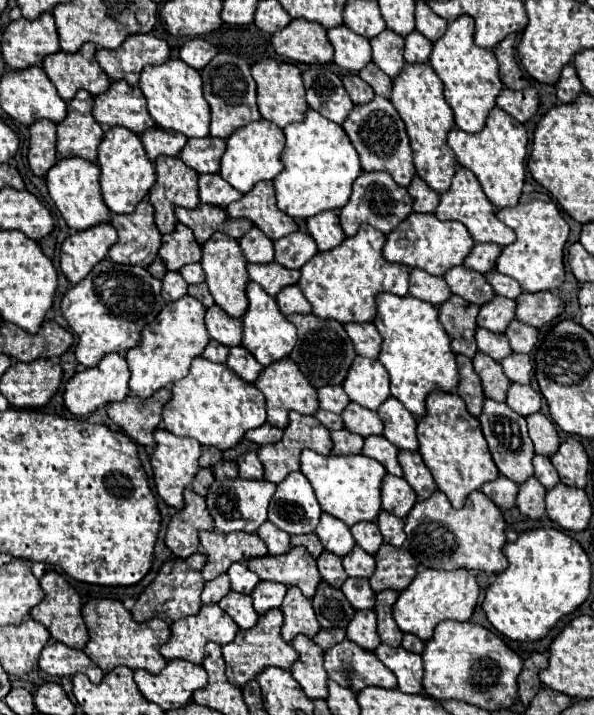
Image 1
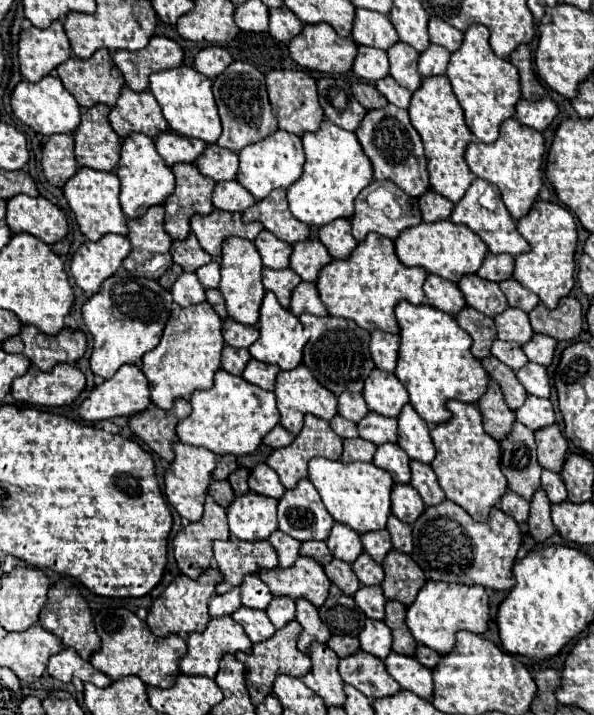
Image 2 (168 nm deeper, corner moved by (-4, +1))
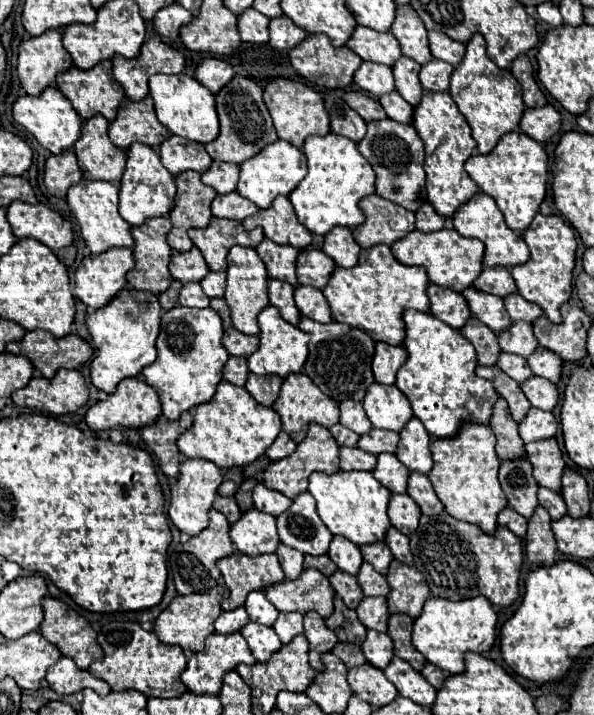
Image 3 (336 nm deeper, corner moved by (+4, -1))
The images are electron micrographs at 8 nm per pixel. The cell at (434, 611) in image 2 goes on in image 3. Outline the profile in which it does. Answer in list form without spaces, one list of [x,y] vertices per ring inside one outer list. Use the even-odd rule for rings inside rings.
[[[484,596],[460,602],[450,602],[444,598],[428,598],[420,618],[414,620],[412,644],[426,656],[428,662],[440,666],[444,672],[462,674],[466,652],[484,654],[492,650],[496,640],[496,622],[498,614]]]

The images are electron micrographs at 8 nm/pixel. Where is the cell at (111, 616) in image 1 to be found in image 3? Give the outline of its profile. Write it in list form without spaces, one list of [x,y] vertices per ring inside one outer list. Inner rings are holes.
[[[108,622],[98,634],[98,644],[104,650],[104,658],[96,660],[90,666],[90,672],[104,680],[114,692],[138,690],[142,694],[158,698],[178,698],[186,692],[186,686],[180,682],[180,674],[186,666],[186,656],[180,646],[162,644],[154,632],[144,630],[134,622]]]

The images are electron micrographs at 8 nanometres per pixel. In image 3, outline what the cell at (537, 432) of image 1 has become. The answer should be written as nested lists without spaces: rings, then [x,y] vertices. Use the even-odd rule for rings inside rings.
[[[540,440],[526,444],[526,456],[534,468],[534,478],[540,486],[550,488],[554,492],[562,490],[562,472],[566,462],[556,440]]]

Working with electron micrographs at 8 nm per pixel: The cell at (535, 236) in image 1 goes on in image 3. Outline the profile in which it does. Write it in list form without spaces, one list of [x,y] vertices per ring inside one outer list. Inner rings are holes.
[[[536,214],[528,230],[524,232],[524,240],[530,248],[530,260],[510,270],[512,278],[516,280],[518,294],[528,302],[538,304],[548,316],[548,320],[560,324],[562,322],[560,306],[568,302],[572,296],[572,270],[576,264],[576,248],[578,248],[574,230],[560,216]]]

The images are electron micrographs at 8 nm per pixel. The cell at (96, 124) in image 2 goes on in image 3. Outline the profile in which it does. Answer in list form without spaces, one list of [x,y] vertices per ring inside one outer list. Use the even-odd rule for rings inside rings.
[[[94,116],[84,122],[82,136],[74,144],[74,152],[84,178],[120,182],[120,174],[124,174],[126,152],[110,142],[106,118]]]

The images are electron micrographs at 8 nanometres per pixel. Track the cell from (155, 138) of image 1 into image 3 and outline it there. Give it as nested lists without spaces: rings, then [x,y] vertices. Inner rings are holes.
[[[172,136],[168,138],[160,148],[158,154],[162,158],[162,164],[176,176],[186,170],[194,172],[204,172],[210,168],[212,158],[204,150],[202,144],[186,140],[182,136]]]

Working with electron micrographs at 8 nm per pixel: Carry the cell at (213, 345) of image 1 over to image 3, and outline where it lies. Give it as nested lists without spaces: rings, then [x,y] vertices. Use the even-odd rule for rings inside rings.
[[[236,356],[228,358],[228,362],[224,366],[224,380],[226,382],[230,382],[234,386],[244,386],[248,374],[250,374],[250,370],[248,370],[246,358],[236,358]]]

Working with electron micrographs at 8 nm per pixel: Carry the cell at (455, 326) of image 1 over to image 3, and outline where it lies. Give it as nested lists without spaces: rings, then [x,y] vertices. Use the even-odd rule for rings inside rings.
[[[470,318],[468,324],[460,332],[476,348],[478,364],[482,364],[482,366],[494,366],[498,362],[498,356],[500,356],[498,336],[492,330],[488,330],[488,326],[484,326],[478,318]]]

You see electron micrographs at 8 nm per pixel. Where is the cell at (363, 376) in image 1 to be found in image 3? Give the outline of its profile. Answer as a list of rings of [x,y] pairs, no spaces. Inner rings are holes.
[[[376,382],[366,392],[364,410],[374,428],[392,432],[400,432],[414,416],[410,402],[400,394],[400,390],[396,390],[396,386],[380,386]]]

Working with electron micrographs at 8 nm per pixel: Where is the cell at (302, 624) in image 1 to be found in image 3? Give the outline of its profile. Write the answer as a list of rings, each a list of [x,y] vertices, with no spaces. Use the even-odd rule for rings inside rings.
[[[308,612],[304,616],[304,636],[310,642],[310,664],[318,670],[324,670],[324,664],[320,662],[320,654],[330,652],[338,638],[336,634],[332,634],[332,630],[328,630],[328,626],[324,626],[324,618],[316,612]]]

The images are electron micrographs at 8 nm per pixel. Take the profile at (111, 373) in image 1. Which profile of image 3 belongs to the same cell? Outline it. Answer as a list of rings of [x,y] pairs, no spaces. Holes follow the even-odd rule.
[[[126,378],[124,382],[120,382],[116,394],[110,394],[104,402],[94,404],[86,412],[86,424],[92,430],[110,430],[110,428],[134,428],[134,430],[140,430],[144,426],[154,424],[160,418],[160,414],[162,414],[162,410],[160,410],[160,400],[158,400],[156,390],[152,390],[152,386],[148,386],[140,378]]]

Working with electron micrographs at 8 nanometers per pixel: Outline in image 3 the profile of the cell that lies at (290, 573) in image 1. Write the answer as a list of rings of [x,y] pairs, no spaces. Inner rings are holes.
[[[306,568],[298,580],[270,586],[264,594],[278,612],[318,612],[322,618],[328,618],[334,610],[334,590],[328,578],[314,568]]]

